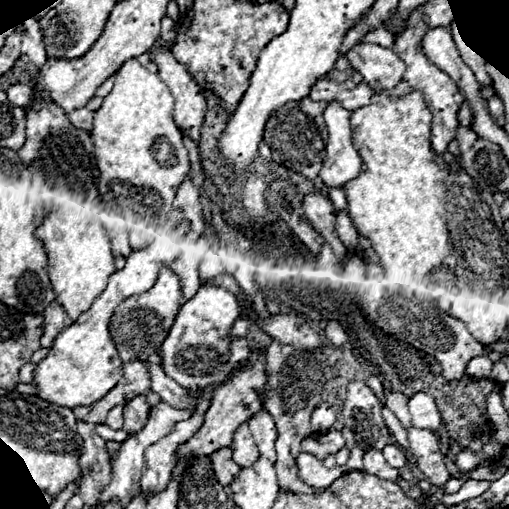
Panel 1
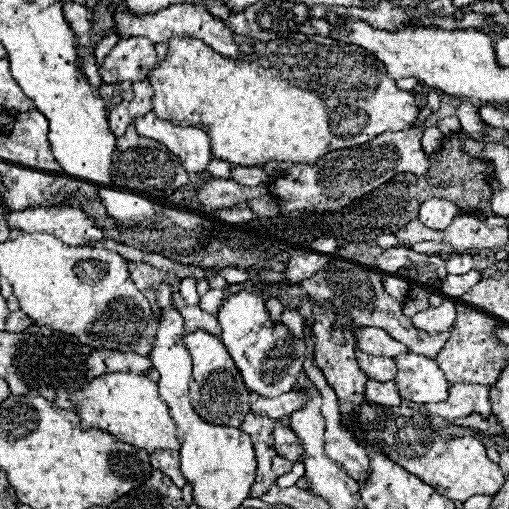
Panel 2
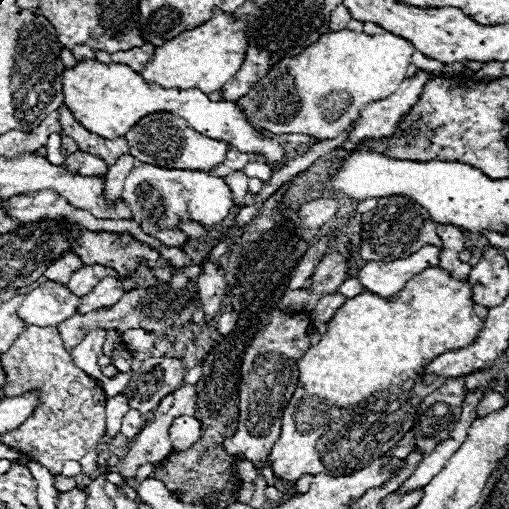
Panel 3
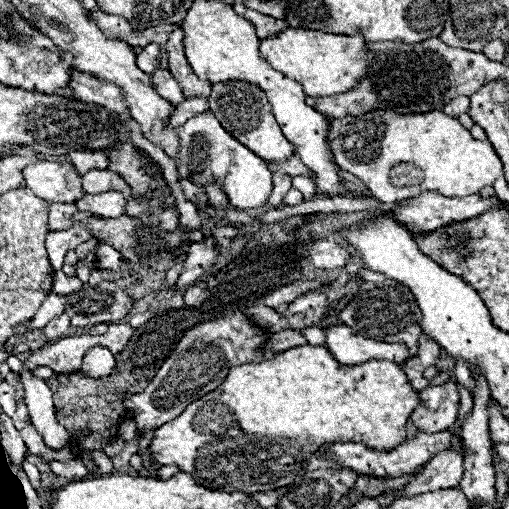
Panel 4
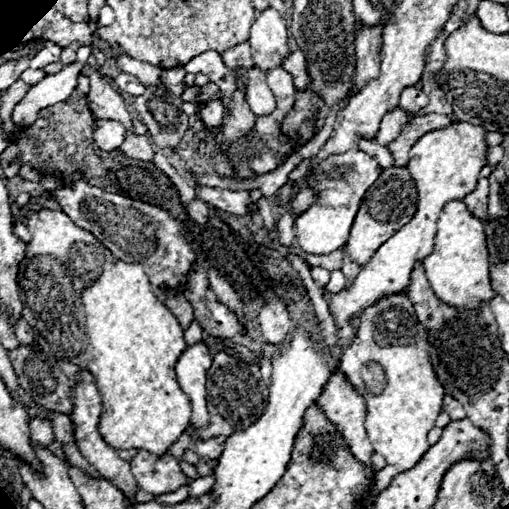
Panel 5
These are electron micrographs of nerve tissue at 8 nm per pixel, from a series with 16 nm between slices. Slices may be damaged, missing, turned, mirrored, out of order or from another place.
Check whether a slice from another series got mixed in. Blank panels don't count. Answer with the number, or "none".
none

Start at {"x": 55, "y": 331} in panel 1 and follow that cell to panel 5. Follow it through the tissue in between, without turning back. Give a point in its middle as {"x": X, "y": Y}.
{"x": 477, "y": 201}

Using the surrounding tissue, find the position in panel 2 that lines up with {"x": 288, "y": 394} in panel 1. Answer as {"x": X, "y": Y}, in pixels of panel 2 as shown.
{"x": 356, "y": 300}

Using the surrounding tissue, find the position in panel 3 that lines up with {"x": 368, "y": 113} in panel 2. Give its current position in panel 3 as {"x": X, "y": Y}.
{"x": 304, "y": 435}

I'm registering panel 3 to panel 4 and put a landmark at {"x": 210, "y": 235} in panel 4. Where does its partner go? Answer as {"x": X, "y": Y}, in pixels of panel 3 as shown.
{"x": 206, "y": 263}

